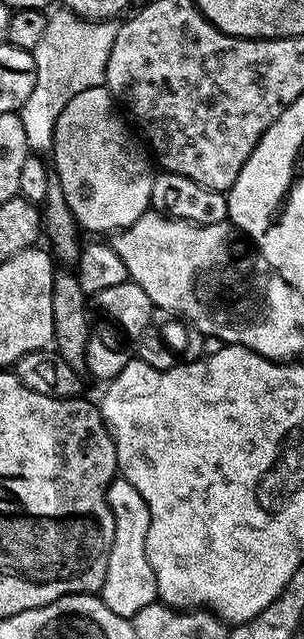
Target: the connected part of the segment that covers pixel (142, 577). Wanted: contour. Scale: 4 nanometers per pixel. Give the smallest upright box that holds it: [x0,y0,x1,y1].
[99,477,158,620]

